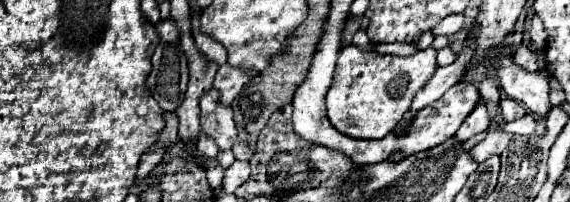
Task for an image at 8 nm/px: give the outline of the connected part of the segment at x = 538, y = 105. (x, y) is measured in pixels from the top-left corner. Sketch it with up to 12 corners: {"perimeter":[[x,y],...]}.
{"perimeter":[[511,55],[499,57],[507,97],[533,115],[547,117],[549,75],[519,69]]}

